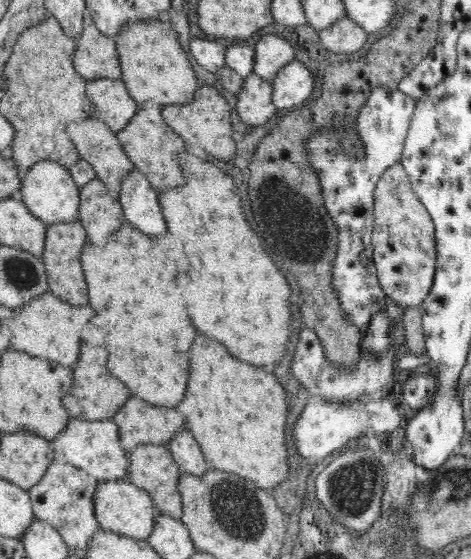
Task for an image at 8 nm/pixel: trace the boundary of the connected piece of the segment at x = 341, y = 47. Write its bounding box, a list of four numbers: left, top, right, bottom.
[318,16,367,54]

